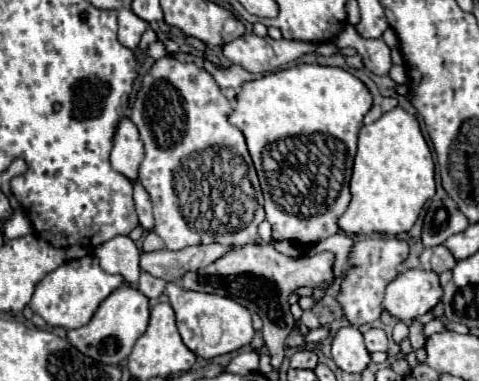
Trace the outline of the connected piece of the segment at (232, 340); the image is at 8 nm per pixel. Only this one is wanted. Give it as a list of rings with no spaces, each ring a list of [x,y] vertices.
[[[177,283],[167,285],[169,303],[177,315],[177,327],[183,337],[183,343],[203,359],[211,359],[215,355],[231,353],[249,345],[255,329],[251,325],[251,311],[227,297],[211,295],[211,293],[195,293],[195,291],[181,291]]]

